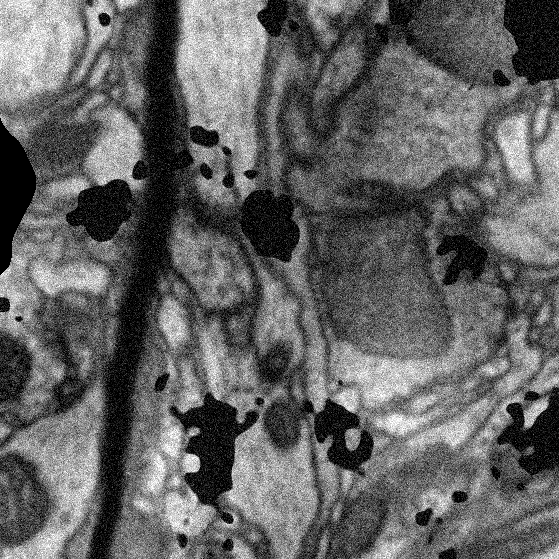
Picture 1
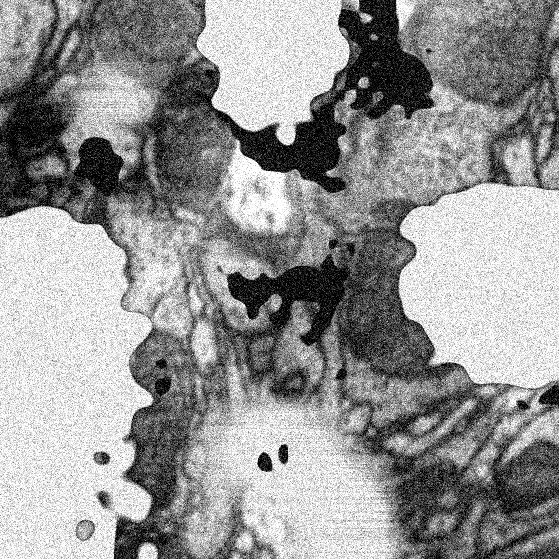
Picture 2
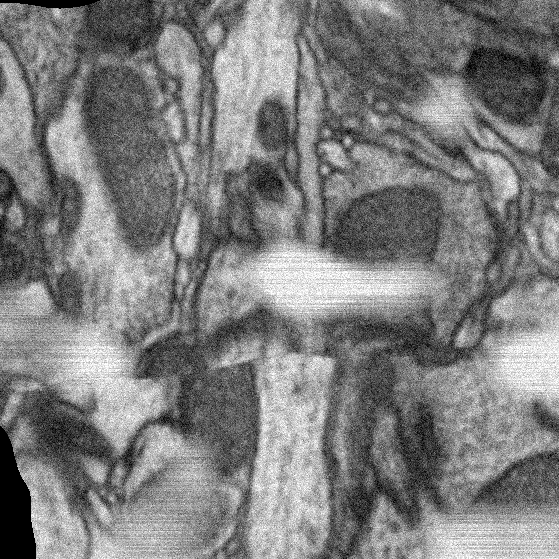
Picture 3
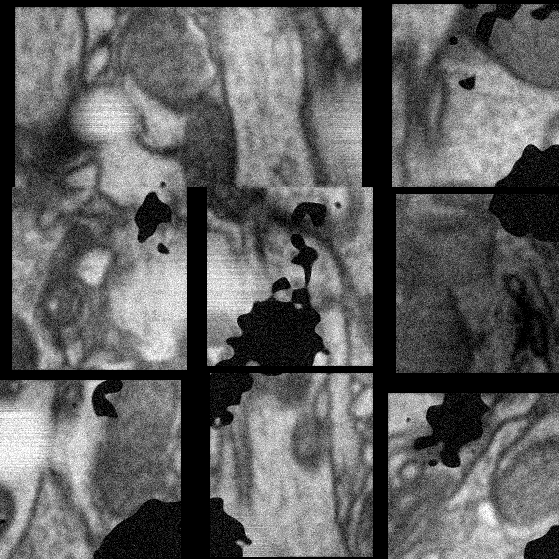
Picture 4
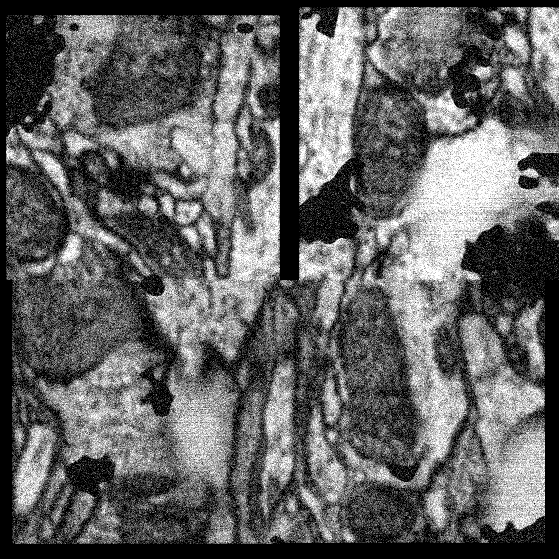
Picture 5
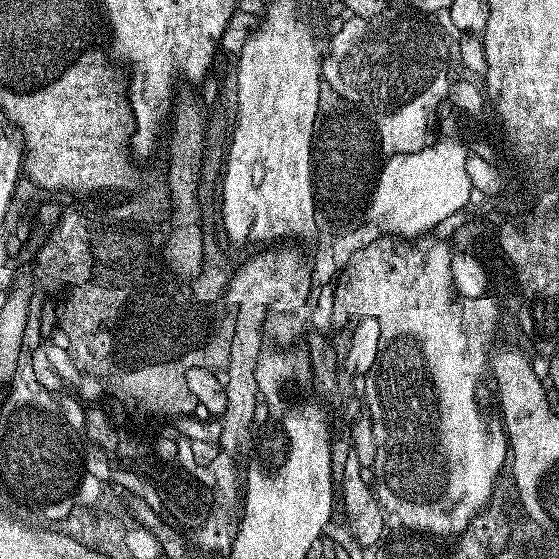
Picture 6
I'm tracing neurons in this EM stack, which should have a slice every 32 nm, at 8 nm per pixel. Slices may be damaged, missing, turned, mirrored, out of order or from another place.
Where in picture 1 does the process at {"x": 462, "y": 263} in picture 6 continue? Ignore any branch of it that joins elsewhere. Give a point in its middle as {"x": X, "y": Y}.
{"x": 84, "y": 276}

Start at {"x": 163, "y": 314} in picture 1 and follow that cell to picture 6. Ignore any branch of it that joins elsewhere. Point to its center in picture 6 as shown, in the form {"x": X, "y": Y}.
{"x": 365, "y": 342}

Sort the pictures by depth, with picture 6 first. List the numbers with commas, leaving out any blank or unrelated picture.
6, 5, 4, 3, 2, 1

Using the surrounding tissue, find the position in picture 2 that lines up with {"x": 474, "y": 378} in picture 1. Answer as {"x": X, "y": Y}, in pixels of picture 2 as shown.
{"x": 475, "y": 396}

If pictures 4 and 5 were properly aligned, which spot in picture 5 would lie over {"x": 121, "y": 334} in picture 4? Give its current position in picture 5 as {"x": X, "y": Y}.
{"x": 456, "y": 302}

